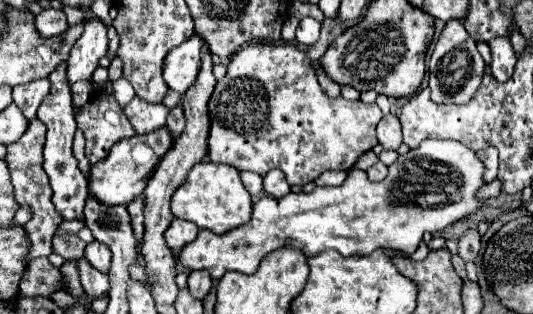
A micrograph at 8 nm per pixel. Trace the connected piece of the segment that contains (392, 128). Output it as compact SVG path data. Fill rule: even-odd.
M386 115L378 127L376 127L376 133L378 133L378 143L384 147L384 149L398 149L402 145L402 129L400 129L400 121L398 117L394 115Z

